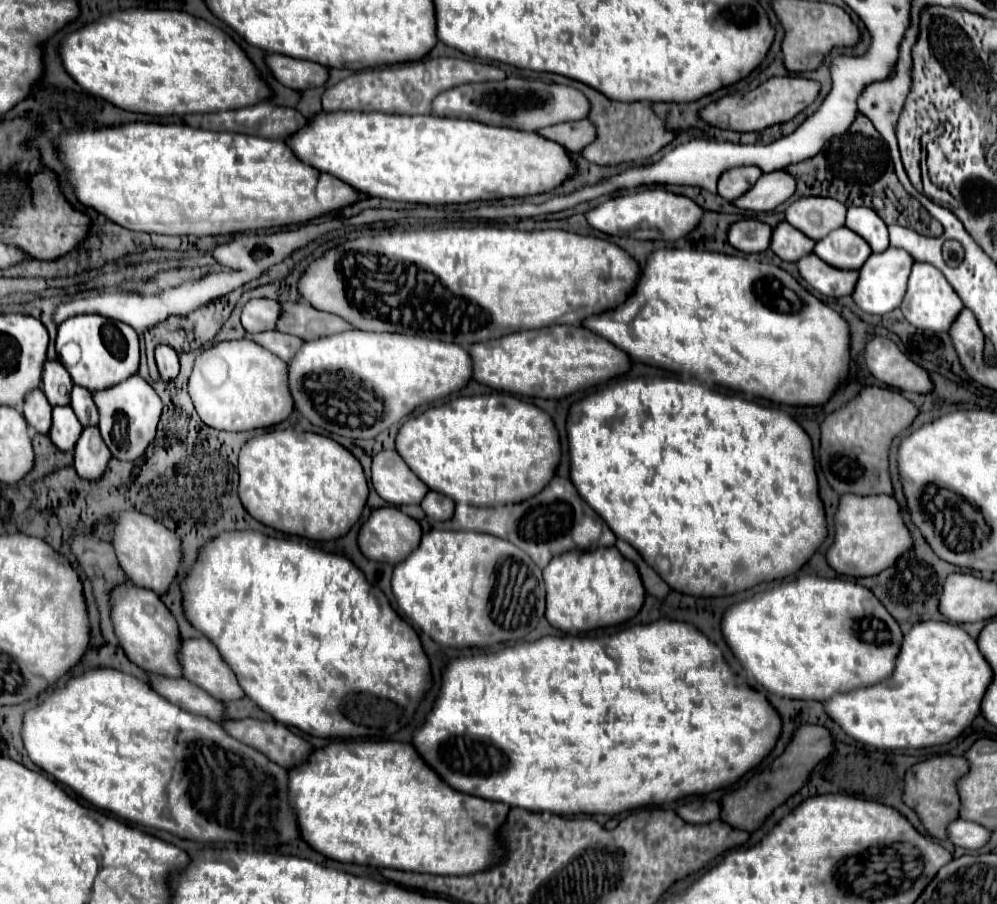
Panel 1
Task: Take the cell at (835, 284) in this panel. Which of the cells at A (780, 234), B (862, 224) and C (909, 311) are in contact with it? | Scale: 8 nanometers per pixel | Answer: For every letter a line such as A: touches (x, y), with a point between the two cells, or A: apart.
A: touches (803, 256)
B: apart
C: apart

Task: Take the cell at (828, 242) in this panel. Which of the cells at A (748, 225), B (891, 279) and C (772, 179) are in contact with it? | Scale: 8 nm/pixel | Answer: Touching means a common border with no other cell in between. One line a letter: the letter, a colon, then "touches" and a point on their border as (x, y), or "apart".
A: apart
B: touches (864, 262)
C: apart

